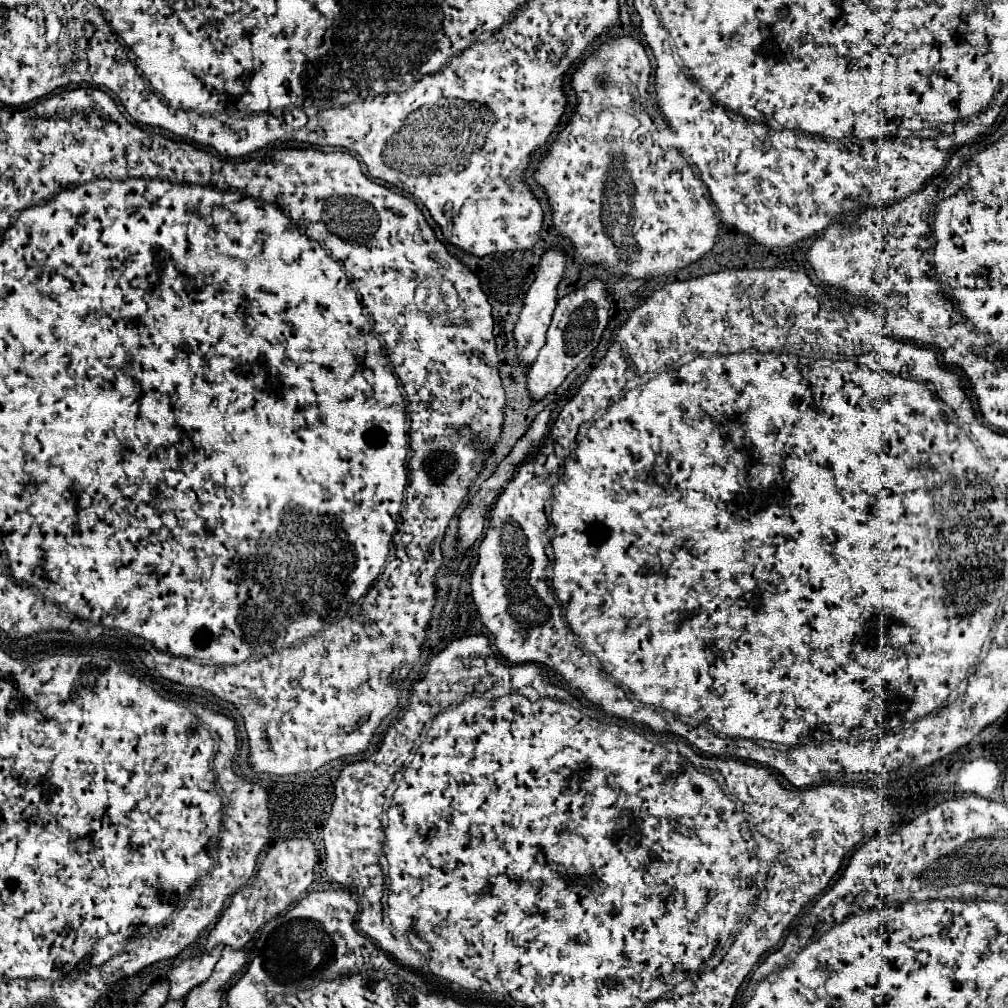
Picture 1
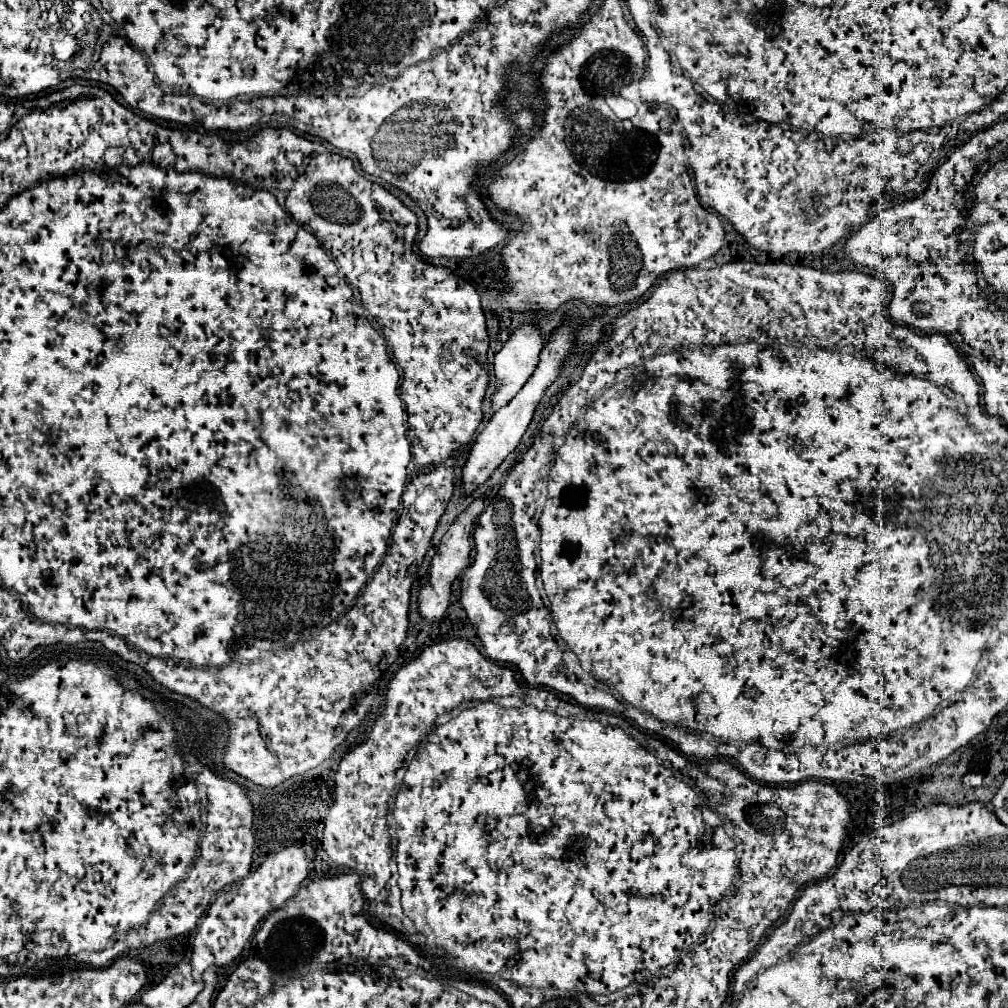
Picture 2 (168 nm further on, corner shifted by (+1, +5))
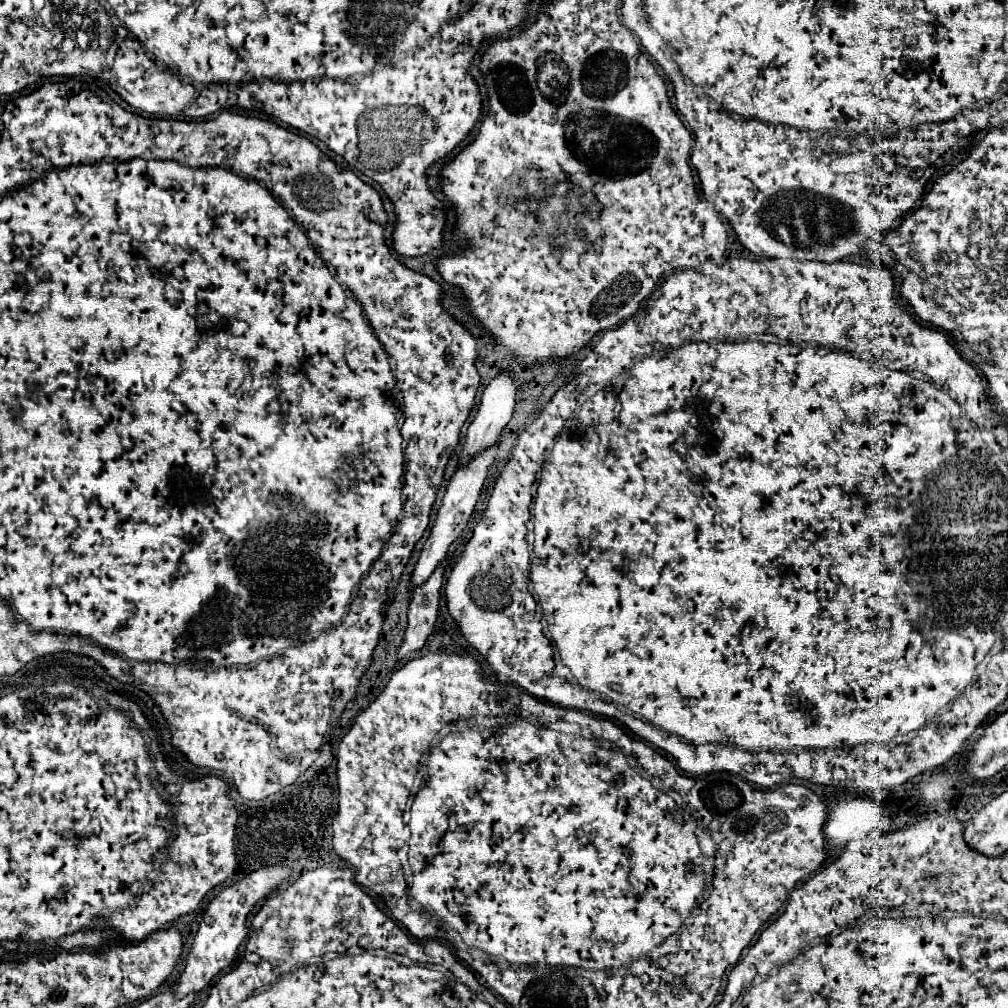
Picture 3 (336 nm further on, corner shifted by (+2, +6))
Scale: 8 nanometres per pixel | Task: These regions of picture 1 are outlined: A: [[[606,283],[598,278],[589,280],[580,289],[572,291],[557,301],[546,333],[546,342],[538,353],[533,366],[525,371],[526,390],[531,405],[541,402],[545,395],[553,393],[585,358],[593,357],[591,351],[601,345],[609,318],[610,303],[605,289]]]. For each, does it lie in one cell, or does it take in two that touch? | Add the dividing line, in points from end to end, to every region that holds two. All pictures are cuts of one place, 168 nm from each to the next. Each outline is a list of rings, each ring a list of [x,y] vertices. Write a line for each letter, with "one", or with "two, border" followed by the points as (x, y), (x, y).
A: one

